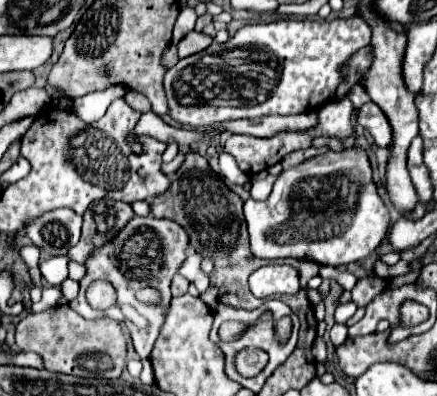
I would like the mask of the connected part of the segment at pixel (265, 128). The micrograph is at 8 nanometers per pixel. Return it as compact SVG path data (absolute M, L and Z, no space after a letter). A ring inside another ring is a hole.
M308 111L302 115L270 115L262 119L252 119L252 121L234 121L234 123L222 123L220 131L236 131L242 135L252 135L252 137L270 137L276 135L278 131L294 131L294 129L308 129L316 123L318 113Z

